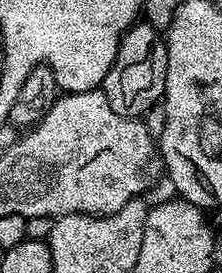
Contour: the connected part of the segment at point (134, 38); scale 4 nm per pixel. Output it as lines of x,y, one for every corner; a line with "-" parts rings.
134,23
121,38
121,46
113,65
107,71
103,88
107,95
107,103
111,103
111,111
124,117
140,118
153,104
160,102
165,96
165,80
167,79
167,47
162,30
148,23

